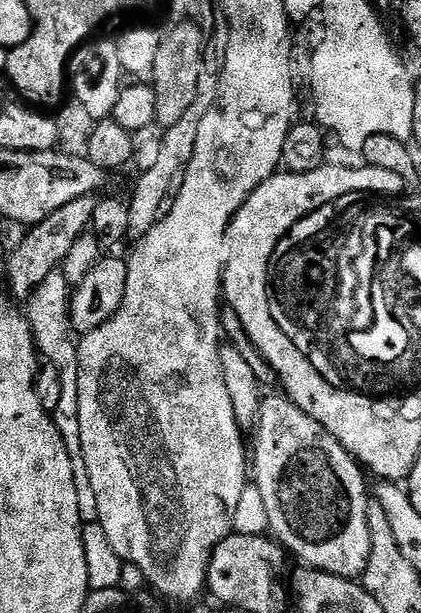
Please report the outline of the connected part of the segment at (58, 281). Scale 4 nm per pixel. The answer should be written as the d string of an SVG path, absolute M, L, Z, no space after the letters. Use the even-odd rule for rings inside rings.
M62 270L51 271L43 284L35 290L25 307L27 322L31 324L31 335L35 338L35 350L50 366L56 367L61 377L61 401L57 401L57 409L53 418L61 437L65 441L65 449L73 461L73 477L77 485L77 501L84 524L96 522L97 493L93 493L93 485L89 481L89 473L85 469L85 457L81 453L81 421L77 409L77 377L79 376L79 344L76 332L71 326L71 305L69 302L69 284Z

